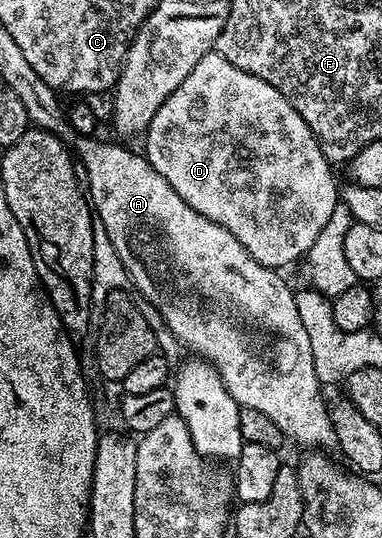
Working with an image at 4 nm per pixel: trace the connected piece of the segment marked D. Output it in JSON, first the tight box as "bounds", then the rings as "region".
{"bounds":[143,50,338,270],"region":[[[215,50],[206,53],[198,66],[186,74],[186,82],[162,102],[148,123],[143,140],[143,155],[178,195],[198,214],[230,230],[248,253],[267,268],[284,270],[299,256],[307,257],[314,238],[322,234],[322,226],[330,222],[330,214],[336,209],[338,184],[336,188],[333,165],[322,154],[302,114],[270,82],[238,70]]]}

